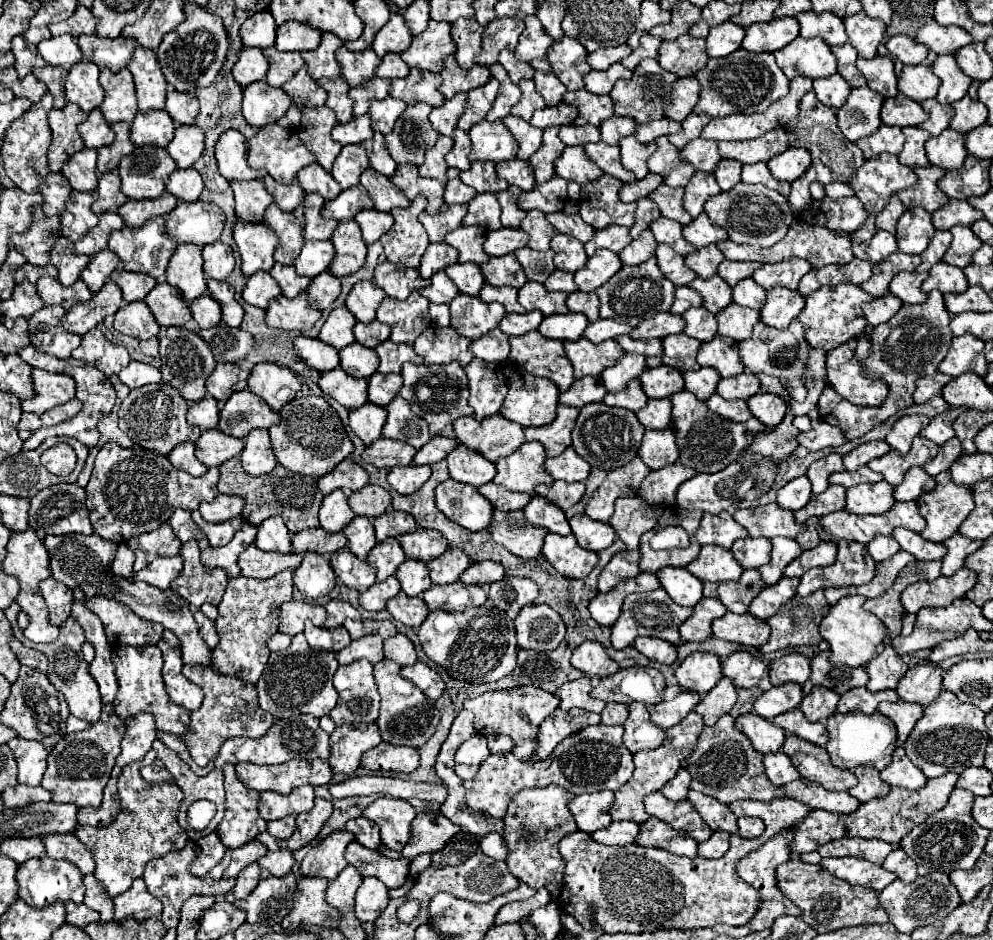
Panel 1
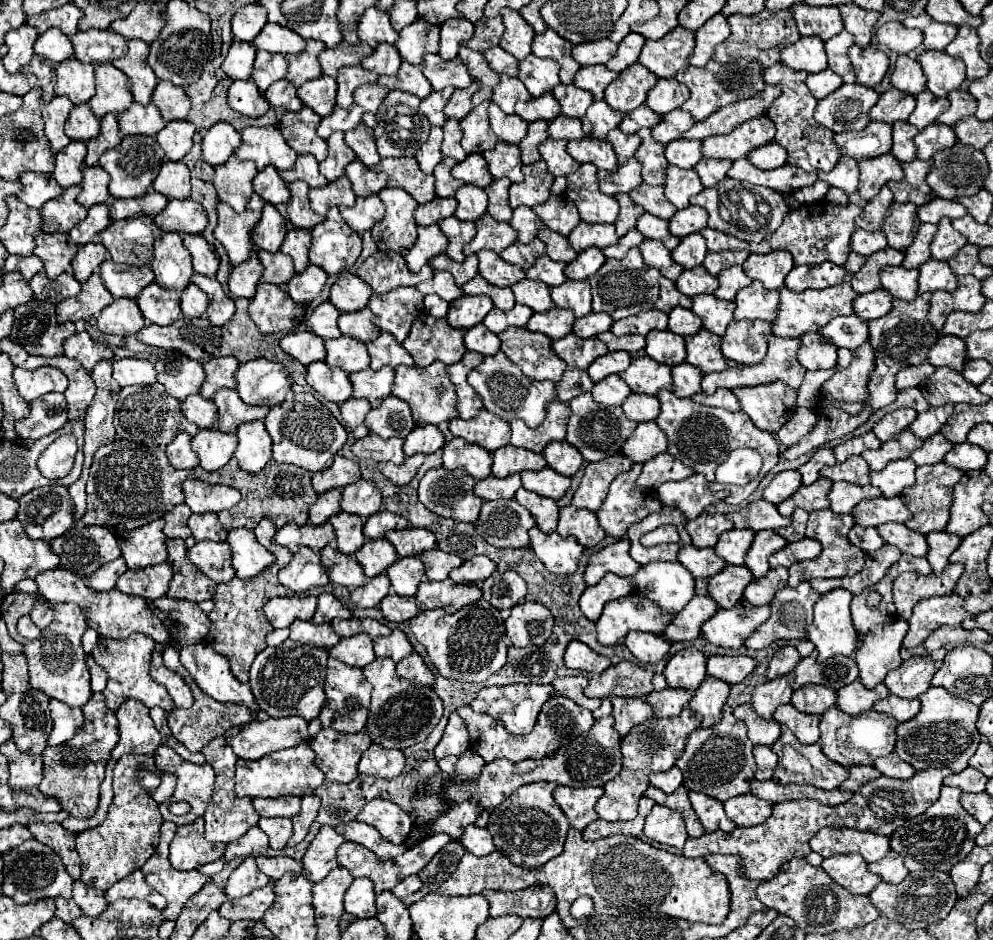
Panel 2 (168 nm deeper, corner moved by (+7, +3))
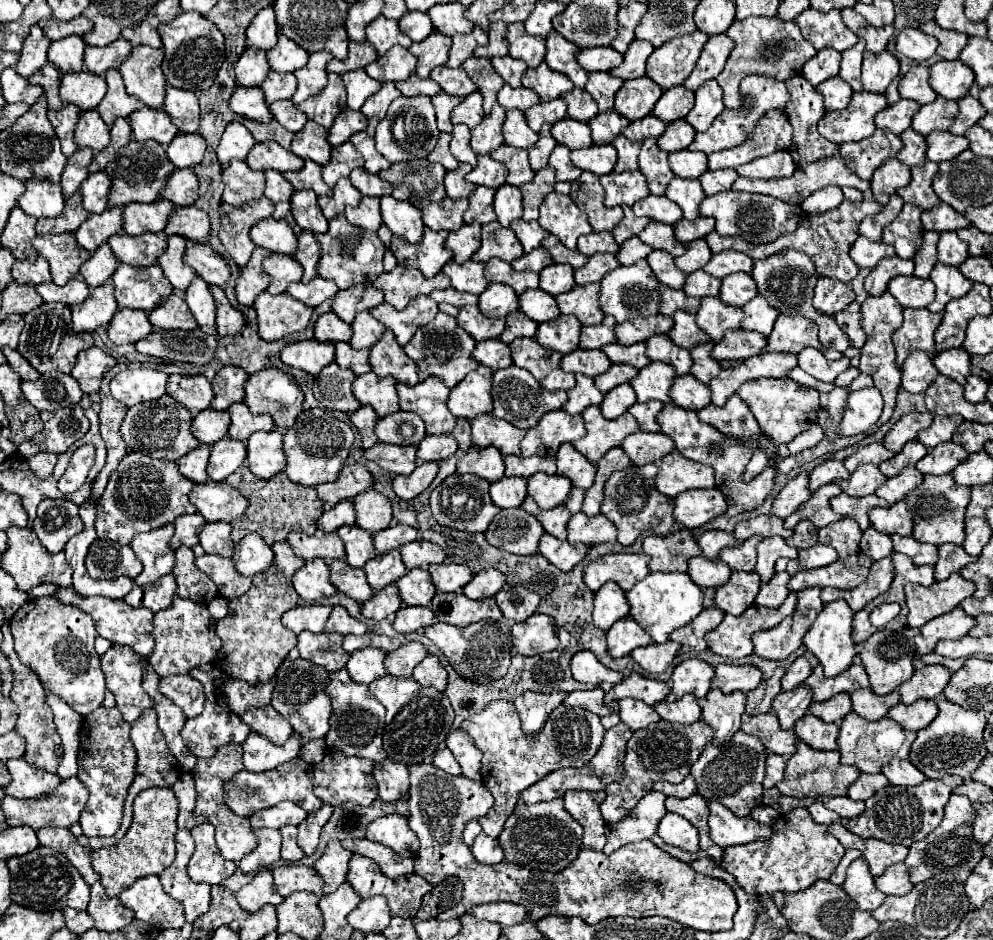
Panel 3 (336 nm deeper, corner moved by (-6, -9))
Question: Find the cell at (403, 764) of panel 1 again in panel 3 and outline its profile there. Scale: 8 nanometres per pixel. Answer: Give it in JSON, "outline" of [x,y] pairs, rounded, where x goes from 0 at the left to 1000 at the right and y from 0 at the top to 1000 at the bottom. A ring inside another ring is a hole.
{"outline":[[[395,809],[377,813],[377,828],[381,834],[381,849],[389,853],[403,851],[411,845],[411,815]]]}

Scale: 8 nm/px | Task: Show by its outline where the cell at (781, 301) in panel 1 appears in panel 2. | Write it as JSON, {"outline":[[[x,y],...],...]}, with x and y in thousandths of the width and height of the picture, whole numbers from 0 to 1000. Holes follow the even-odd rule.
{"outline":[[[756,300],[740,315],[740,340],[770,340],[776,343],[782,334],[784,311],[770,309],[764,300]]]}

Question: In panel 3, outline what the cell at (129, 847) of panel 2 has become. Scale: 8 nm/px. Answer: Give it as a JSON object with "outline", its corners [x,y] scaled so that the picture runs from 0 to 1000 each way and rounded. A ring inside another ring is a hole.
{"outline":[[[155,836],[143,840],[135,851],[135,870],[125,887],[125,891],[103,904],[93,906],[93,923],[97,930],[101,930],[101,938],[109,953],[117,955],[121,949],[125,949],[129,943],[133,943],[137,936],[151,932],[151,930],[163,930],[169,919],[175,915],[175,887],[177,887],[177,868],[179,868],[179,853],[173,843],[173,838]]]}

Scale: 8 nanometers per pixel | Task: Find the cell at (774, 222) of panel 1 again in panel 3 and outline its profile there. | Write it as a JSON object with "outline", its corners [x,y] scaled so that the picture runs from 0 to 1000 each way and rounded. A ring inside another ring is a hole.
{"outline":[[[731,202],[709,211],[705,217],[705,228],[717,230],[721,234],[721,247],[725,251],[745,251],[755,260],[771,260],[792,247],[800,247],[806,234],[810,232],[808,221],[802,217],[794,217],[777,209],[753,206],[753,204],[741,204],[741,202]]]}

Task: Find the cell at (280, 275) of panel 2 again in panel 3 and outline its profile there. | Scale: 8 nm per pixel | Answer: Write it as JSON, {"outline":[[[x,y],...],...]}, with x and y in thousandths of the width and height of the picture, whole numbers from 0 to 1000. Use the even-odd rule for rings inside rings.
{"outline":[[[272,270],[266,277],[264,283],[272,291],[272,296],[274,296],[274,300],[270,304],[270,311],[272,313],[284,313],[284,311],[288,311],[290,302],[302,300],[302,296],[304,296],[302,281],[298,281],[298,277],[294,277],[292,272]]]}

